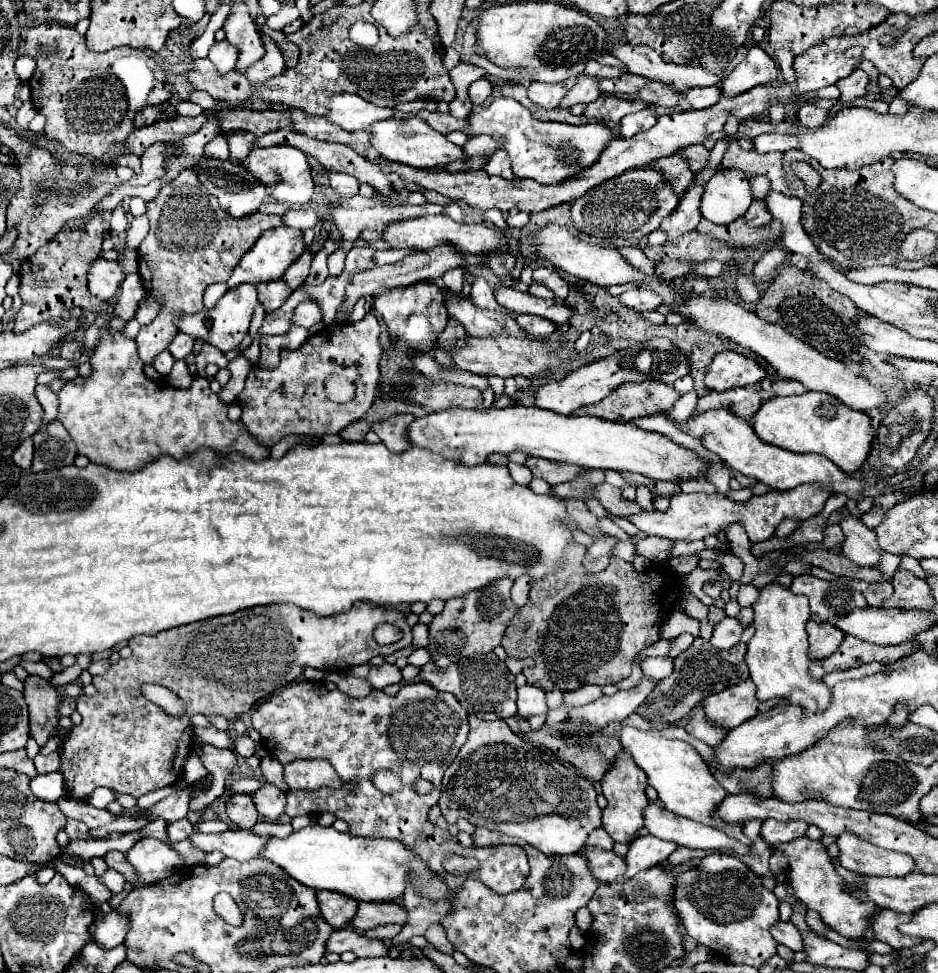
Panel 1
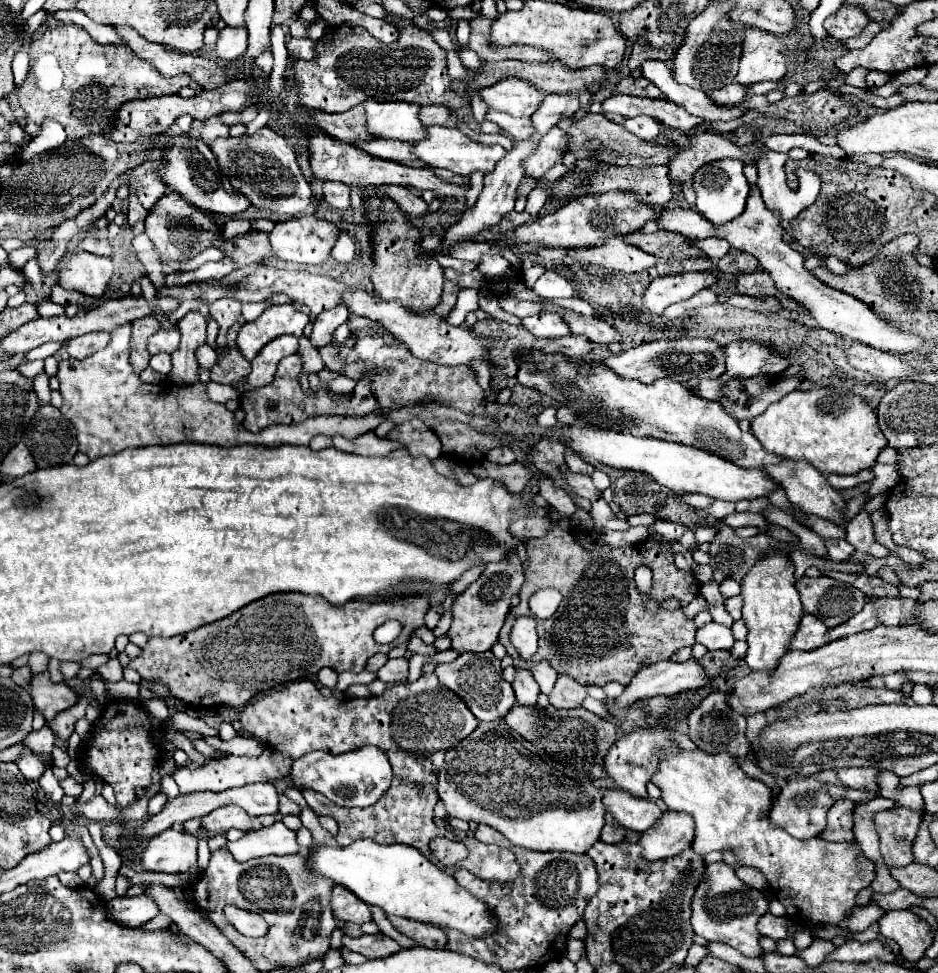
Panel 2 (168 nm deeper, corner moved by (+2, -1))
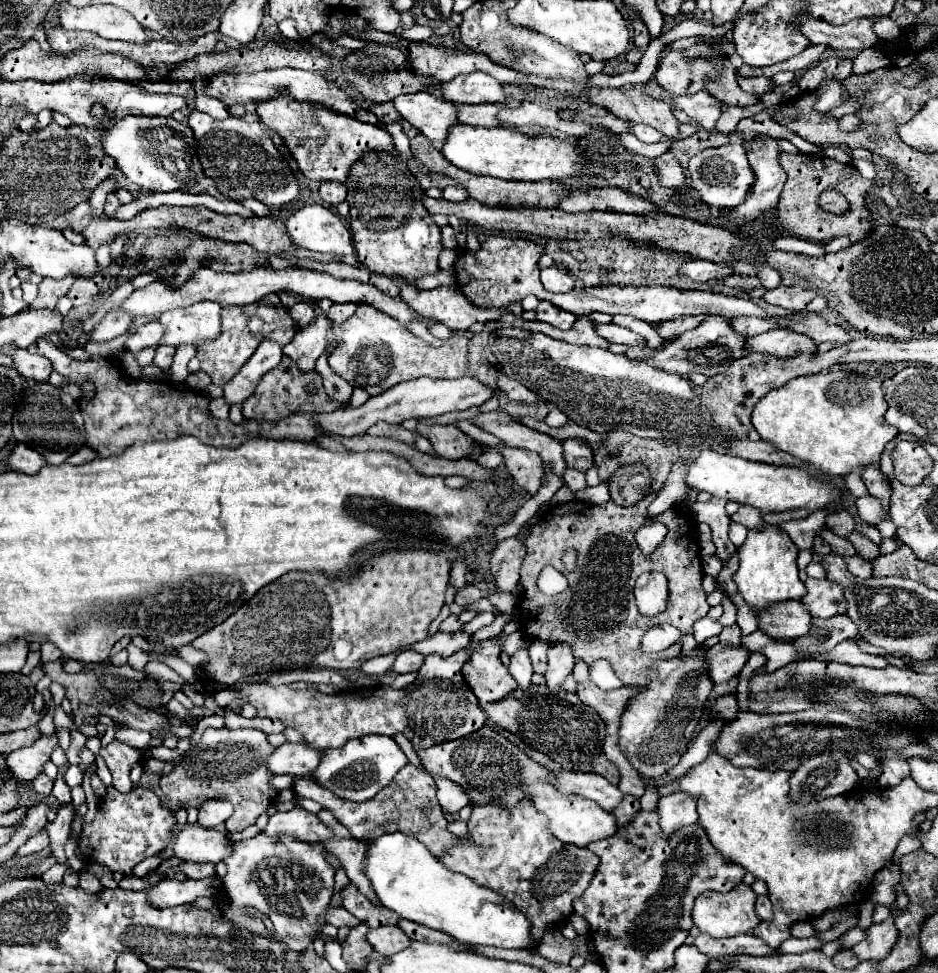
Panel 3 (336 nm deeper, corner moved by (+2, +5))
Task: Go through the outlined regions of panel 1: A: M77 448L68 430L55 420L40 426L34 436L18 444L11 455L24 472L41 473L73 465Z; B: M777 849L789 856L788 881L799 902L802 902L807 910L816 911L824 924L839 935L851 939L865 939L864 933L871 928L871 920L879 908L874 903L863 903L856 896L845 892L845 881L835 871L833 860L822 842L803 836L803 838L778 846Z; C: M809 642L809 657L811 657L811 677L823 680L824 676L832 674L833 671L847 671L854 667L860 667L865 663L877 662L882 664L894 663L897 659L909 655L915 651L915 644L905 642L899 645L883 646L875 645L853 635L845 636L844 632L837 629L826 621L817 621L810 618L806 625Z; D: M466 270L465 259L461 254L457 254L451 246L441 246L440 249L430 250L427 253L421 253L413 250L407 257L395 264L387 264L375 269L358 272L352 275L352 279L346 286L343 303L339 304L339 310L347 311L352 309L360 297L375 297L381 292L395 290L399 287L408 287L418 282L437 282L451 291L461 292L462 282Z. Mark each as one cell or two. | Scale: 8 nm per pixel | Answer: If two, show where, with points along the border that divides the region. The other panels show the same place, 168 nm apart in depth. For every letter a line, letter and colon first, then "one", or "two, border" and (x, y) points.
A: two, border (32, 438), (34, 449), (30, 470)
B: one
C: two, border (845, 636), (839, 647), (832, 654), (820, 661), (811, 660)
D: two, border (465, 268), (461, 266), (450, 268), (441, 277), (440, 282)

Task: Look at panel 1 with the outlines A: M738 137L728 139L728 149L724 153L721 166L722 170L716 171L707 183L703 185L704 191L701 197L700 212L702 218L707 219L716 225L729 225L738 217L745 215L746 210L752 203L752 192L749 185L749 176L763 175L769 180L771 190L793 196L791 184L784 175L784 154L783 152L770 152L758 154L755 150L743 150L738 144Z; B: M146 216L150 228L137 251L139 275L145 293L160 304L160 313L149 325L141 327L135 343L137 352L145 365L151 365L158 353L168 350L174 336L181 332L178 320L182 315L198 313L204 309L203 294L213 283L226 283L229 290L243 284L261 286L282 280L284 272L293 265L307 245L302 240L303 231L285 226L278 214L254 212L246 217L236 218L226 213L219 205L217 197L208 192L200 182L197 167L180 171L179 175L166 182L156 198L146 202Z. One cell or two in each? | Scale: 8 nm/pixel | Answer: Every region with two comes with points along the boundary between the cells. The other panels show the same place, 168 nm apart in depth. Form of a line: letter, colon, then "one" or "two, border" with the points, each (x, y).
A: two, border (723, 168), (738, 169), (748, 176)
B: two, border (285, 226), (264, 230), (250, 248), (236, 261), (226, 282)

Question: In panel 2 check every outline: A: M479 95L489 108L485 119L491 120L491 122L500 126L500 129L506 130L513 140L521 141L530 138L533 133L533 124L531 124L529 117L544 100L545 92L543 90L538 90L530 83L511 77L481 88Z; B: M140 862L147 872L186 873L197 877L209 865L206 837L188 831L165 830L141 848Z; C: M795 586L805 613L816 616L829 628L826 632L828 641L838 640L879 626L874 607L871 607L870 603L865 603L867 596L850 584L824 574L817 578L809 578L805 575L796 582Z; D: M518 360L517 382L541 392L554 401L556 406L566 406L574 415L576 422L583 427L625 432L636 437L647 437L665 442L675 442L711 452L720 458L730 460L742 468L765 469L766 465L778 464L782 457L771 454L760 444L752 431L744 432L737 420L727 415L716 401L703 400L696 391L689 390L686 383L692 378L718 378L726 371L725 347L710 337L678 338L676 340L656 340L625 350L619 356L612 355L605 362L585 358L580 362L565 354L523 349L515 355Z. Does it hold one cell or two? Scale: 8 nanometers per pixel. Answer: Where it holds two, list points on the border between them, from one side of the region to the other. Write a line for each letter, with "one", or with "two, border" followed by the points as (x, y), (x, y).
A: two, border (489, 109), (504, 111), (509, 115), (528, 117)
B: two, border (200, 836), (197, 843), (196, 863), (201, 870)
C: two, border (865, 603), (851, 617), (829, 629)
D: two, border (603, 362), (623, 377), (641, 380), (646, 383), (664, 377), (671, 378), (685, 385)

